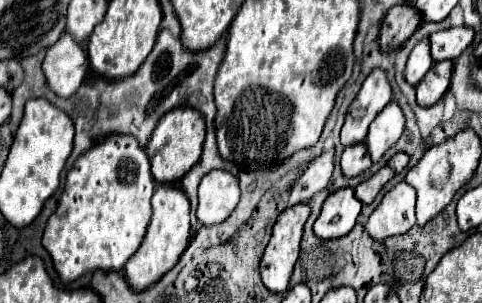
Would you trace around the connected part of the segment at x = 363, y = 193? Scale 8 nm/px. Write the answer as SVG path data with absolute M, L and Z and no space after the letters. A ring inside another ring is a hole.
M390 159L390 161L388 161L388 163L386 163L374 177L362 181L362 183L354 189L356 197L358 197L362 203L370 205L370 203L374 201L374 197L382 191L382 187L394 177L394 173L396 173L398 169L402 171L402 167L400 167L400 159Z

